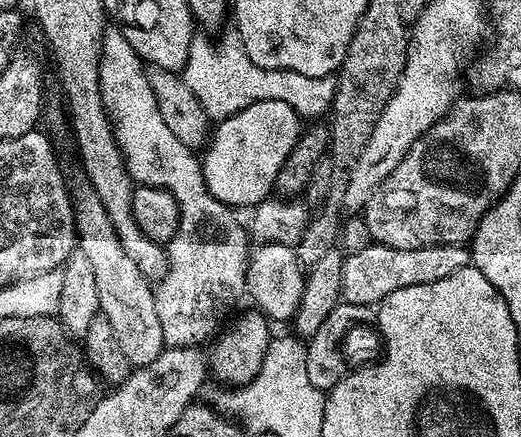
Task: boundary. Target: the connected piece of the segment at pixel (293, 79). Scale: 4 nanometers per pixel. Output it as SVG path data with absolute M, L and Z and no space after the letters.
M236 29L224 31L220 32L222 35L218 43L212 43L207 36L201 35L205 33L194 34L183 72L187 89L191 89L191 93L195 93L199 105L207 112L210 120L220 121L231 117L235 113L247 109L247 105L255 105L255 101L287 101L287 105L291 105L291 109L295 109L297 115L309 121L316 120L318 118L316 115L321 115L324 111L326 114L330 110L337 92L337 80L333 75L303 77L303 73L295 73L294 71L263 69L259 65L255 65L255 61L251 61L251 57L247 57L247 49L243 49L243 41Z

